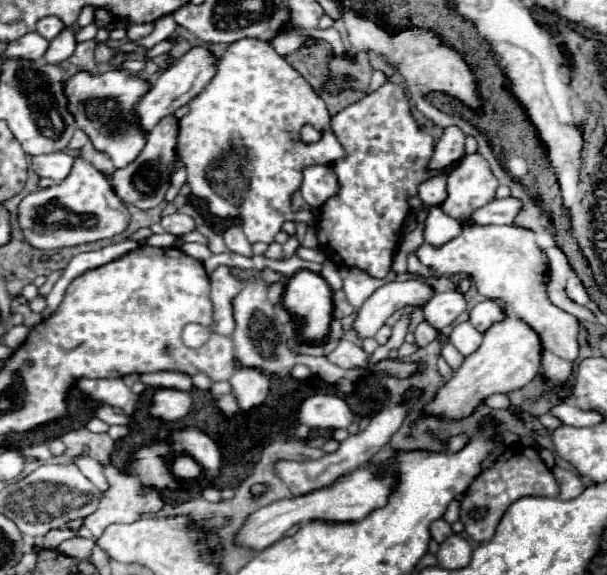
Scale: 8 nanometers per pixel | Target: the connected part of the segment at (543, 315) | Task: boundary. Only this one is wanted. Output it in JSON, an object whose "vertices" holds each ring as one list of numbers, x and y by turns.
{"vertices":[[467,221,463,223,461,235,441,247,421,243,415,255,423,265,435,269,439,275,469,275,479,295,501,301,507,309,517,313,517,317,529,323,543,343,543,373,555,381,561,397,569,395,565,381,571,377,571,365,577,359,577,335,581,327,573,315,555,307,547,297,545,279,549,277,549,261,535,241,533,229,517,225,475,225]]}

